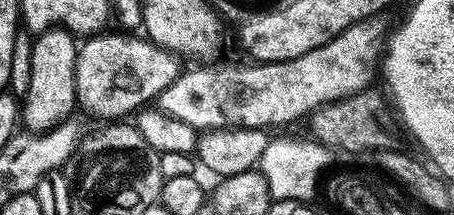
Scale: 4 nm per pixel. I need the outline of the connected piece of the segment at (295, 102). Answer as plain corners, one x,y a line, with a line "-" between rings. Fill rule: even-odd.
370,20
368,22
360,22
359,24
351,24
351,28
347,28
347,32
343,32
339,36
335,36
335,40
331,40
327,44
323,44
323,48
311,48
311,52
303,52
303,56
295,56
295,60
283,60
282,62
253,62
250,64
245,62
217,62
214,66
201,66
198,70
186,69
172,82
172,84
163,91
155,100
160,111
167,116
175,116
175,120
183,120
187,124
191,124
198,130
204,132
207,130
238,130
239,128
274,128
273,126
285,126
288,122
293,122
296,118
304,119
306,116
318,110
321,106
325,106
328,102
334,102
340,98
346,98
352,94
359,94
362,90
370,85
369,81
375,78
375,69
378,67
379,59
383,54
383,34
381,38
380,21

